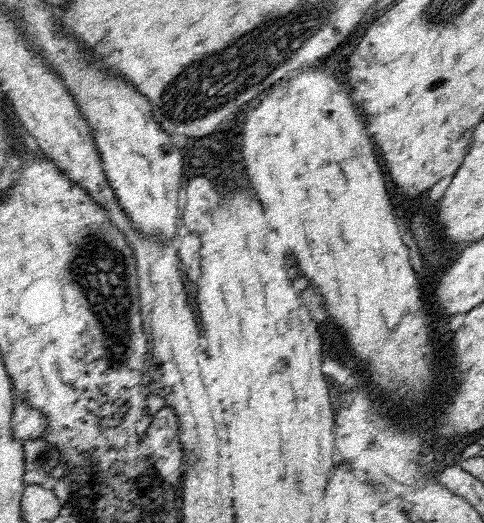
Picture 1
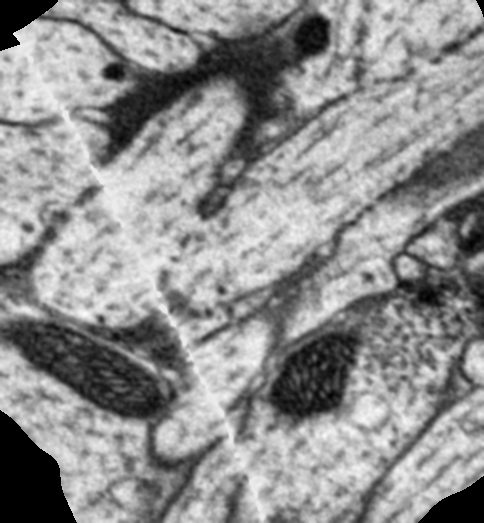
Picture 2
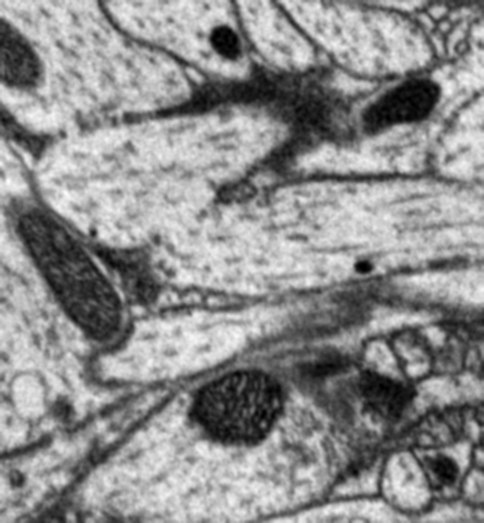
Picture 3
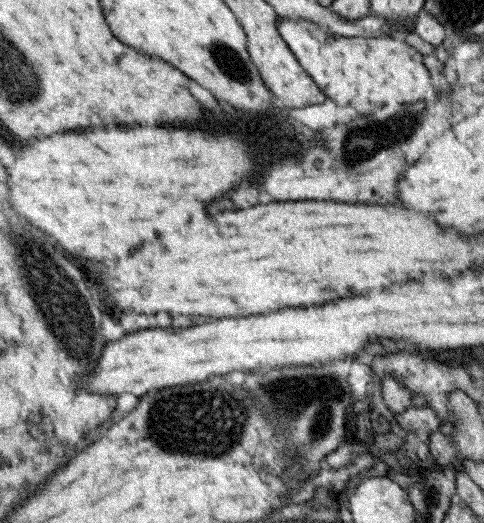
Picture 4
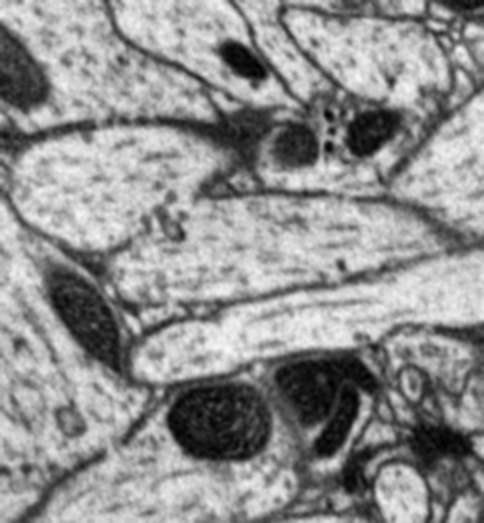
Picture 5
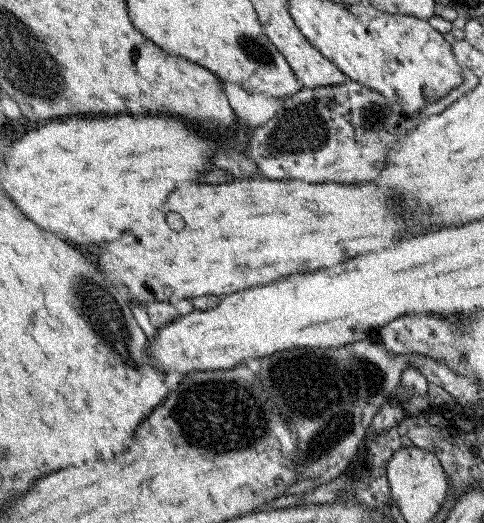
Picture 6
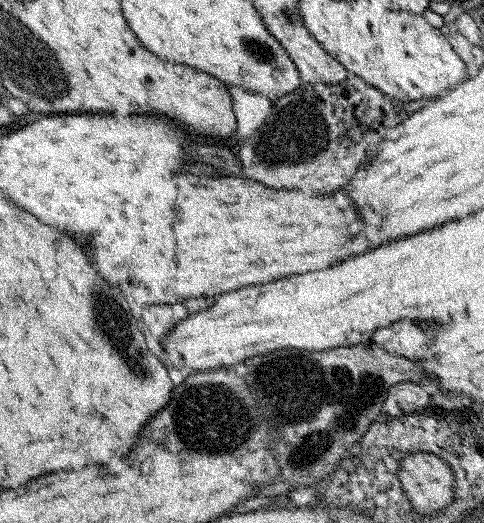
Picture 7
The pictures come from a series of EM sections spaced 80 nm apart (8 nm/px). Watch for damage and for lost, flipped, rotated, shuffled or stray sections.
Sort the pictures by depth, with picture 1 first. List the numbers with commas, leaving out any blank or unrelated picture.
1, 2, 3, 4, 5, 6, 7

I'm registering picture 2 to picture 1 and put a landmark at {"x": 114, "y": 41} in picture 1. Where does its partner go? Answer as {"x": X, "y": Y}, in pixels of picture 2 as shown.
{"x": 110, "y": 485}

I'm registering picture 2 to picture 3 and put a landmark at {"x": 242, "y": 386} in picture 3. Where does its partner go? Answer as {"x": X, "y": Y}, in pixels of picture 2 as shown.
{"x": 301, "y": 365}

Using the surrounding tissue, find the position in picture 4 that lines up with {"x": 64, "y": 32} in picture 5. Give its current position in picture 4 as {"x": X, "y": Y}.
{"x": 68, "y": 38}

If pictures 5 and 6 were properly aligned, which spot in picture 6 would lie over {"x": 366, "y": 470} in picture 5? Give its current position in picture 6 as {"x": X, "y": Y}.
{"x": 375, "y": 455}

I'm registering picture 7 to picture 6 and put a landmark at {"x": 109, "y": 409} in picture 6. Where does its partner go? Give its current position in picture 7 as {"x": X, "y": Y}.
{"x": 106, "y": 411}

